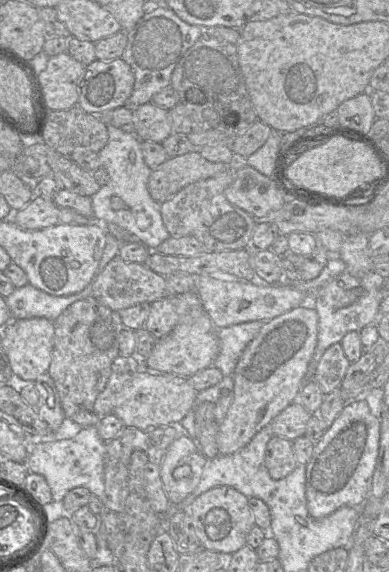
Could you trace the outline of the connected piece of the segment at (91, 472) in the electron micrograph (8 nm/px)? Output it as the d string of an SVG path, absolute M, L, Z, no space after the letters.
M96 426L85 427L73 438L48 440L37 444L29 454L26 465L28 471L43 476L51 490L53 501L62 501L73 488L87 488L105 504L104 462L107 442L103 441Z

